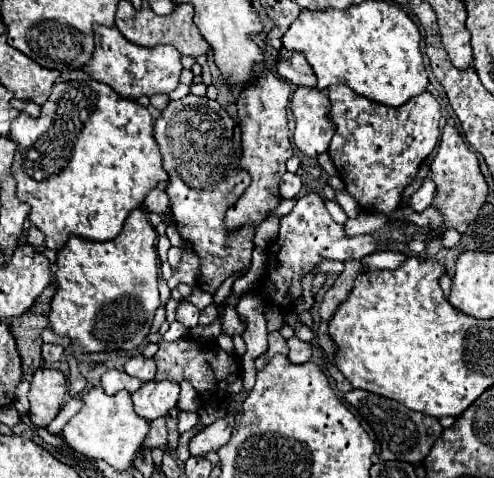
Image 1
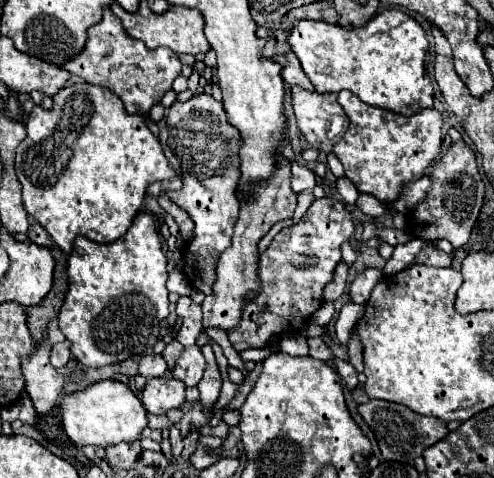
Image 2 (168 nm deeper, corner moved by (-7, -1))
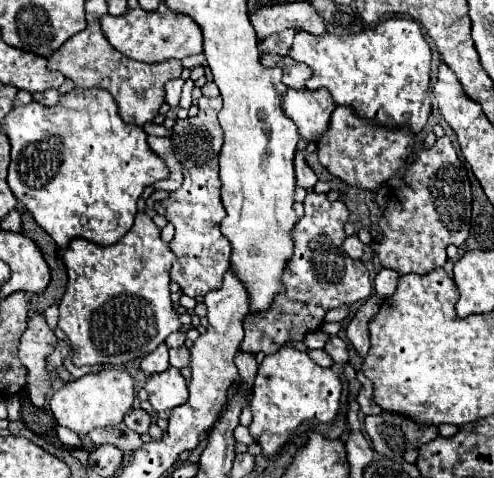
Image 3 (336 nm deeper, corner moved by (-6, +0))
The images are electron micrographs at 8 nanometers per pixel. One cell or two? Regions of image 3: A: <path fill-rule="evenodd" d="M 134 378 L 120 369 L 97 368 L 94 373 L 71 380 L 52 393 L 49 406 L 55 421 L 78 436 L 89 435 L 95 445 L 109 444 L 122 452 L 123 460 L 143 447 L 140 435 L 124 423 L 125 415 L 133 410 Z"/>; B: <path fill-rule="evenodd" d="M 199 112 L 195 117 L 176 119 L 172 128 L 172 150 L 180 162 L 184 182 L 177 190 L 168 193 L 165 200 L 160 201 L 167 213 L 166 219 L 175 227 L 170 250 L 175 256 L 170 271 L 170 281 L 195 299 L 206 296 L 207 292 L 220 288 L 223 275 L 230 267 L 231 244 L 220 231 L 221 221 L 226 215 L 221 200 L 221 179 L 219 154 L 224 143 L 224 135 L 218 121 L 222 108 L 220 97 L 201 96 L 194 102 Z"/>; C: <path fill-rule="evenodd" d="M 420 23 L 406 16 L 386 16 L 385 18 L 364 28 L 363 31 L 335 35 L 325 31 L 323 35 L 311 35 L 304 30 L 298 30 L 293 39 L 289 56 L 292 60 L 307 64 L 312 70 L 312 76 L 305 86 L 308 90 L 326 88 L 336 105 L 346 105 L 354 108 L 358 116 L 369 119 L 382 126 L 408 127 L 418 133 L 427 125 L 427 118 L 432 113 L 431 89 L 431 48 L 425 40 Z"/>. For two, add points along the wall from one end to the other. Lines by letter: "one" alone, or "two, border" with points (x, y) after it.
A: two, border (123, 423), (95, 428), (89, 434)
B: one
C: one

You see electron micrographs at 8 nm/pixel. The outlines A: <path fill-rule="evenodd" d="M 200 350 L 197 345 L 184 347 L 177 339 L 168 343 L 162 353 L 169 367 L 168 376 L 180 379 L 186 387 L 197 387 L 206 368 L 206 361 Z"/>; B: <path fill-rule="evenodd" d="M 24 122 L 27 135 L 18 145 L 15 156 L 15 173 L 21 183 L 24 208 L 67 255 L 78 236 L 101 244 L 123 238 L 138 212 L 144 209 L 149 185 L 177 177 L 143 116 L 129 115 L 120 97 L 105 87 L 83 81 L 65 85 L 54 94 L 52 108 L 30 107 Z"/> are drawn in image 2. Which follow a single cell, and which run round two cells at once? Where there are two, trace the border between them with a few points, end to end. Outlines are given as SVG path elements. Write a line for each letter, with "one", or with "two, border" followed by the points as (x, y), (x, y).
A: two, border (185, 347), (174, 363), (170, 371), (171, 375)
B: one

